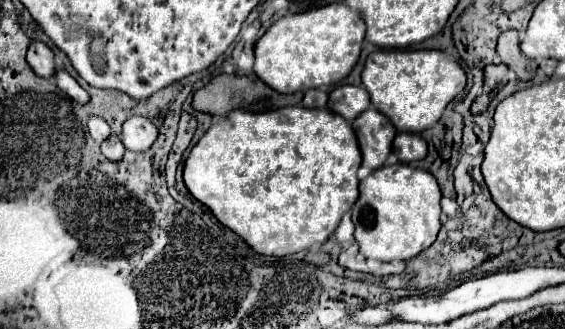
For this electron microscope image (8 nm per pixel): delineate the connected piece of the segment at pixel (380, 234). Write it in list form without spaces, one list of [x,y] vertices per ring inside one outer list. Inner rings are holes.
[[[396,163],[390,167],[380,167],[372,171],[364,181],[360,181],[360,197],[352,207],[352,221],[356,225],[354,239],[360,247],[360,253],[366,259],[378,261],[408,261],[416,257],[420,251],[428,249],[440,231],[440,187],[432,173],[424,169],[414,169],[404,163]]]

